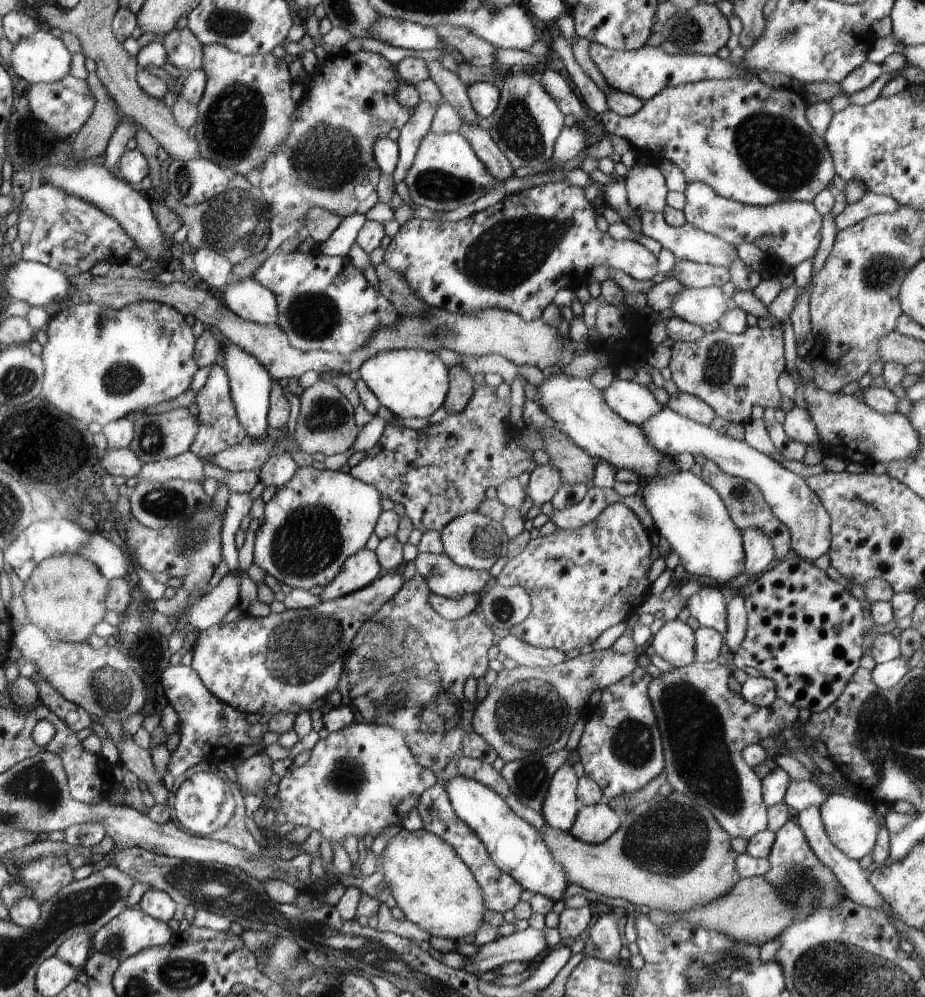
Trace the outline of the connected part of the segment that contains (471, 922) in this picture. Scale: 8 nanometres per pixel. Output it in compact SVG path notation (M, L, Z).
M404 828L395 834L385 846L383 854L383 871L389 882L391 893L397 906L404 912L410 922L418 925L422 930L428 931L432 937L450 939L454 942L463 940L464 936L476 934L476 931L486 923L484 921L485 907L484 892L477 877L469 865L457 855L453 845L436 836L430 831L419 829L408 831Z

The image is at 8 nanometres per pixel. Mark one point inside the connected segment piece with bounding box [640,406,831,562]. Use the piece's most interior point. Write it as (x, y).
(794, 504)

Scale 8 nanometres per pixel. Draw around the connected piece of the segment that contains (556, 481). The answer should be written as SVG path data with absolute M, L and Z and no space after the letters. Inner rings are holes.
M552 463L538 465L536 470L530 473L528 480L529 483L526 486L525 493L538 506L551 500L552 496L565 483L559 468Z

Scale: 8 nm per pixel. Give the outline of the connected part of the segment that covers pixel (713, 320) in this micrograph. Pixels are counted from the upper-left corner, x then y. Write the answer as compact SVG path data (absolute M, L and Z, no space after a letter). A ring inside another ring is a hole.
M686 287L677 292L668 307L674 317L699 327L710 323L716 326L717 320L732 309L736 309L733 297L726 300L718 287Z

